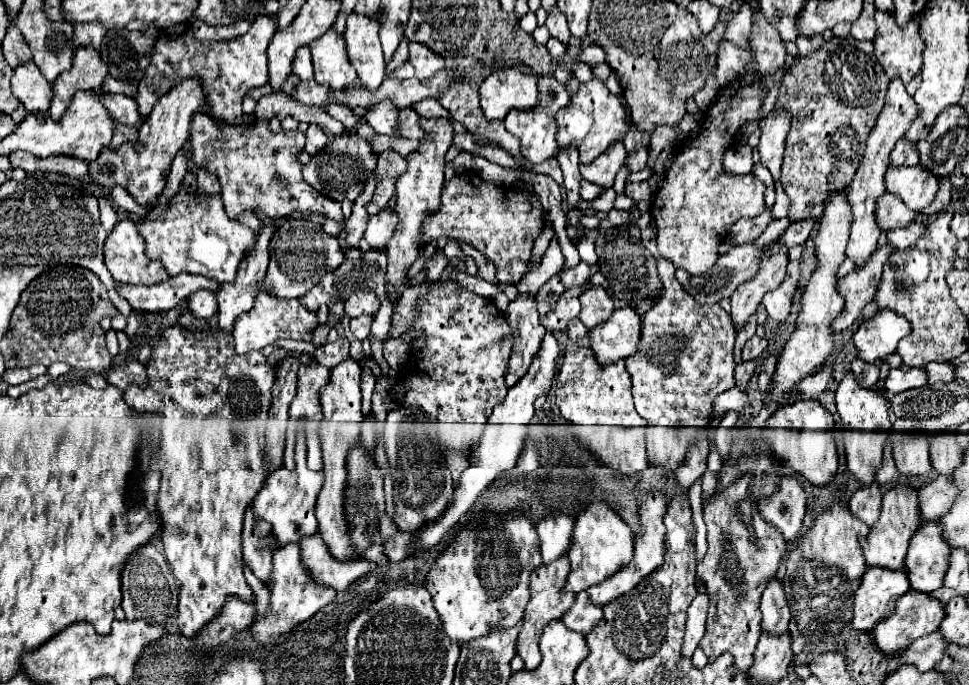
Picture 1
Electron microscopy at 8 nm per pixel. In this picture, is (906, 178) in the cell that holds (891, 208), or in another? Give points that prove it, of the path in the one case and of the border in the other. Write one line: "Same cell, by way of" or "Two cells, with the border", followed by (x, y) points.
Two cells, with the border (886, 192), (896, 195), (896, 198), (899, 198), (900, 202), (905, 203), (905, 205), (909, 207), (911, 211), (914, 211), (917, 214)

